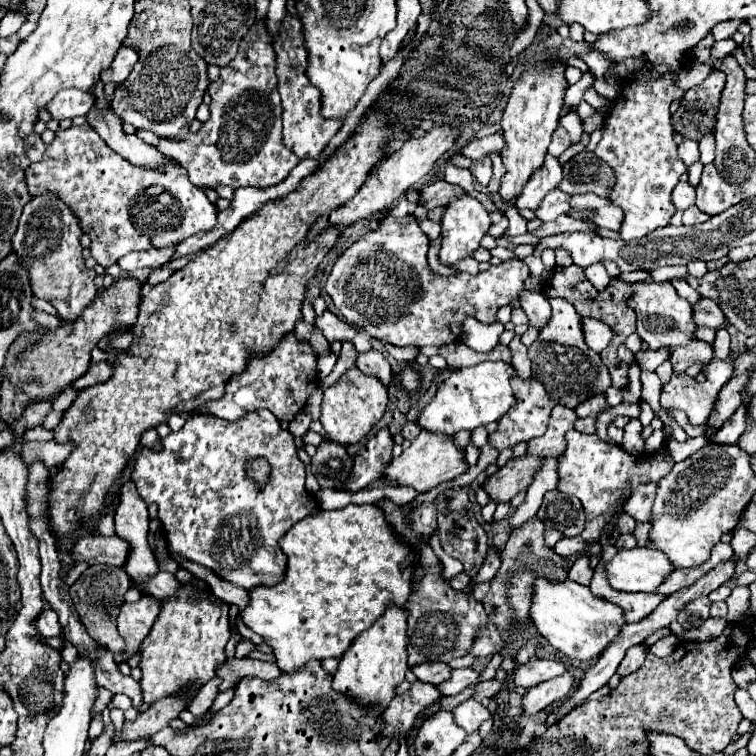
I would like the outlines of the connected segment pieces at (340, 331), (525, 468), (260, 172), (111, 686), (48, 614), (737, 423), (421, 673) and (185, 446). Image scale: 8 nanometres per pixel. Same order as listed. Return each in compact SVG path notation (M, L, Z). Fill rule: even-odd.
M324 311L324 315L316 319L316 327L318 327L320 331L324 331L324 335L328 337L330 343L332 343L332 341L340 341L340 343L352 341L354 335L358 333L352 325L344 323L342 319L338 319L338 317L336 317L334 313L330 313L330 311Z
M524 453L522 457L512 457L498 473L494 473L488 483L486 491L488 495L498 503L508 503L512 497L516 497L520 491L526 491L532 483L536 471L542 467L544 457Z
M256 23L248 29L248 35L244 35L234 61L220 69L218 81L208 87L212 115L198 133L188 133L180 143L160 139L144 129L136 131L136 137L156 145L166 157L176 159L188 171L190 181L200 189L216 189L218 185L232 189L272 187L282 183L300 159L282 145L282 107L274 65L276 59L266 25Z
M100 651L100 653L102 655L98 655L98 659L94 663L96 665L94 675L96 675L98 685L106 687L112 693L124 693L124 695L132 697L132 703L138 709L142 705L142 687L140 687L140 683L134 681L132 677L120 673L112 651Z
M44 609L44 613L40 613L40 617L36 621L36 627L40 629L40 633L44 637L54 637L54 635L60 637L62 635L62 627L58 623L58 615L52 609Z
M742 404L728 421L724 421L724 425L718 429L714 441L716 441L716 443L722 443L722 445L724 445L724 443L728 443L728 445L736 443L738 437L740 437L740 435L744 433L744 429L746 429L746 413L748 413L748 407Z
M424 663L418 667L412 667L412 671L418 677L418 681L432 683L432 685L440 685L452 675L452 669L444 663Z
M260 409L248 413L240 421L226 421L214 415L190 415L178 433L162 439L162 449L142 449L132 471L132 481L146 505L158 507L158 519L166 533L172 559L186 559L212 569L220 579L244 587L268 587L284 579L288 557L280 549L280 539L304 517L312 515L318 507L316 497L306 491L306 469L298 459L298 447L290 431L280 427L280 421L268 411ZM252 457L268 457L272 465L272 481L258 487L244 473L246 461Z

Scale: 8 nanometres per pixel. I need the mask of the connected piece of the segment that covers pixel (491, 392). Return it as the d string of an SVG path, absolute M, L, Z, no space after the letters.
M486 361L474 367L456 369L456 373L448 377L448 381L436 391L436 397L418 415L418 423L432 433L450 437L462 429L472 431L480 425L498 421L504 413L508 413L508 409L512 409L518 403L510 385L512 377L514 367L504 361Z

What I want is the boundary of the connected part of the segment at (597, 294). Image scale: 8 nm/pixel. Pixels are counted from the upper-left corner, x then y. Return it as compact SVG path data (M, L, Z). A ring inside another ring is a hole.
M570 265L570 267L564 267L564 269L562 267L554 267L552 269L552 275L548 277L548 281L544 285L544 295L548 299L552 299L552 297L568 299L582 317L602 319L606 325L610 325L614 329L616 337L620 337L624 341L624 337L628 337L630 333L636 331L636 311L632 307L628 307L628 299L632 297L632 291L634 291L632 287L634 287L634 283L620 281L620 277L612 277L608 287L604 291L598 291L588 281L588 277L584 275L582 267Z

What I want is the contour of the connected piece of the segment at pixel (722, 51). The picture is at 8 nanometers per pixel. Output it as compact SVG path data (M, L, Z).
M728 39L728 41L716 41L716 43L712 45L712 57L714 57L714 59L722 59L722 57L730 55L734 49L736 49L734 39Z

